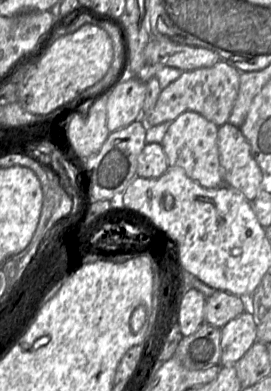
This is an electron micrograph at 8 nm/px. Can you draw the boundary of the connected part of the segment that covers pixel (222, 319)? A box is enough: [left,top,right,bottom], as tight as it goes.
[204,291,245,328]

